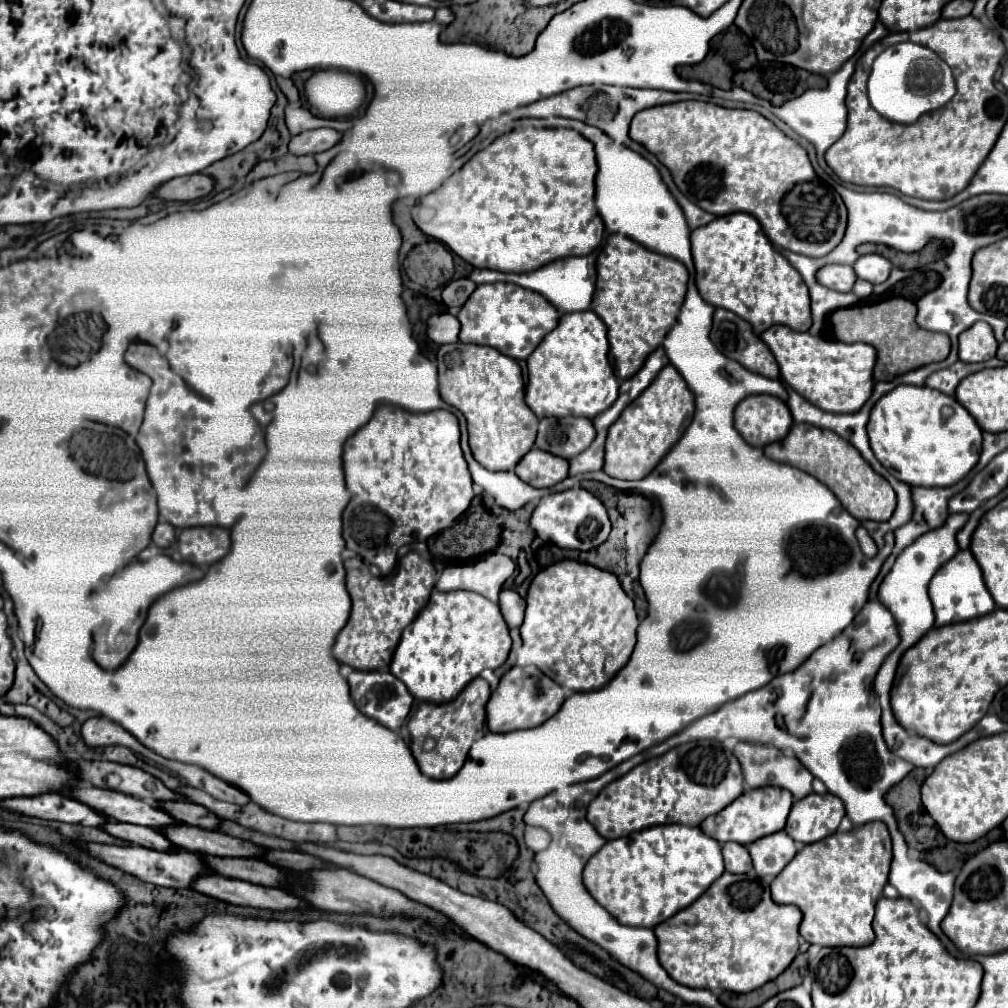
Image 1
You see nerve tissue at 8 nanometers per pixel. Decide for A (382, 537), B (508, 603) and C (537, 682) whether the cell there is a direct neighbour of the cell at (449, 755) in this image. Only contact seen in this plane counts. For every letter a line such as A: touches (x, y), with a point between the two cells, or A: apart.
A: apart
B: apart
C: touches (485, 710)

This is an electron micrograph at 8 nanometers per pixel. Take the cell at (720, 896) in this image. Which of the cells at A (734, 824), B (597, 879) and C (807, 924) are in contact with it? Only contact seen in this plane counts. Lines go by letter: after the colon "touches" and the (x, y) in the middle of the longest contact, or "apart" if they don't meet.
A: apart
B: touches (693, 902)
C: touches (789, 904)

